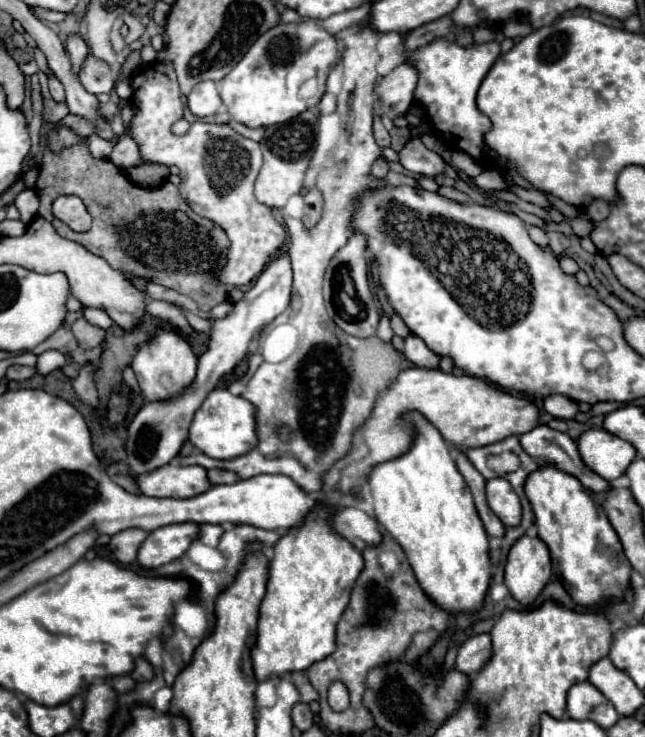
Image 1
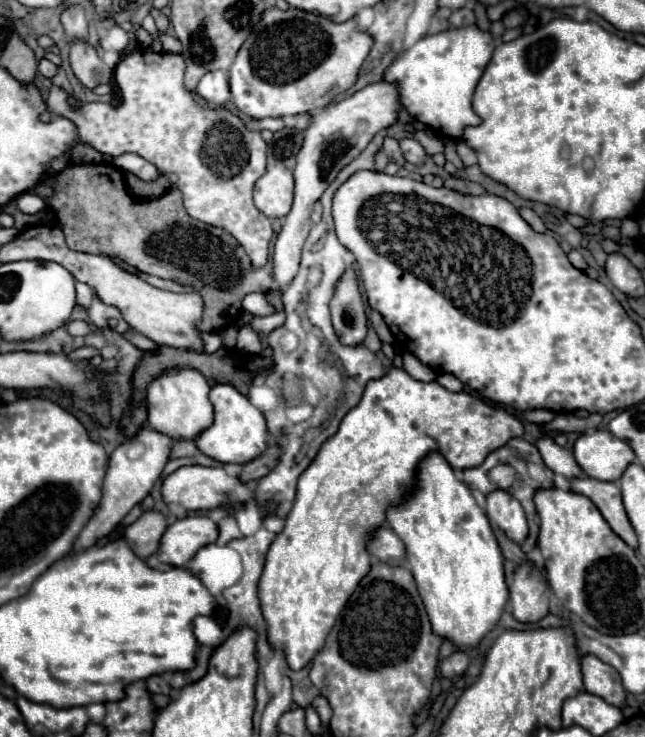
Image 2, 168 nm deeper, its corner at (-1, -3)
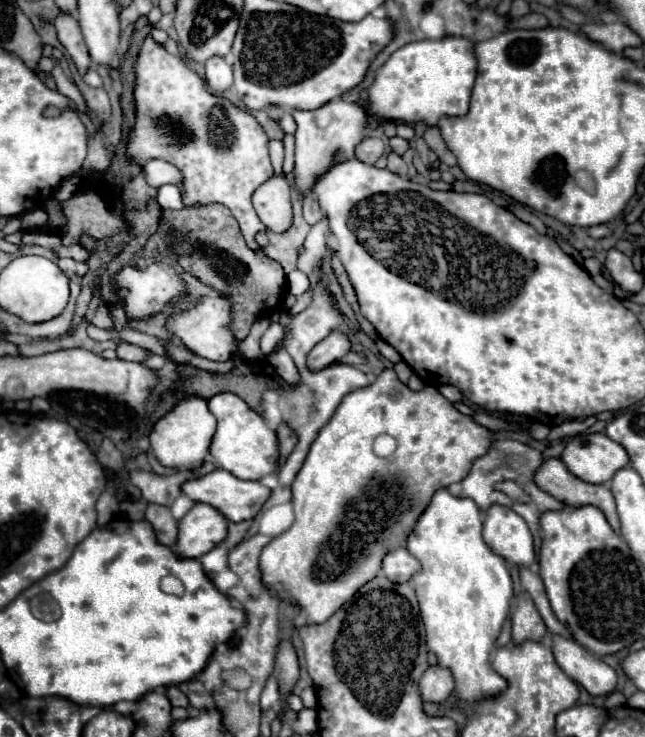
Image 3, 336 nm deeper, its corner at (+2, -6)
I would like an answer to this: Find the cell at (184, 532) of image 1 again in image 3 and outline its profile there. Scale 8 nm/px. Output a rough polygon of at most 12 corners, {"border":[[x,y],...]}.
{"border":[[207,504],[181,520],[177,556],[199,558],[227,536],[227,520]]}

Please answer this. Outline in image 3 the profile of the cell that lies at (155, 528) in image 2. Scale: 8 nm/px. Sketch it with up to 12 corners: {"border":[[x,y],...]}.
{"border":[[149,504],[145,520],[157,542],[173,546],[177,520],[165,506]]}

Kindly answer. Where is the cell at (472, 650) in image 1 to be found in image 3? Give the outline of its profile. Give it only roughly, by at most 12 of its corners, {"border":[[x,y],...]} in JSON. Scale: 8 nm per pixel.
{"border":[[443,666],[427,668],[419,682],[423,700],[445,702],[455,678]]}

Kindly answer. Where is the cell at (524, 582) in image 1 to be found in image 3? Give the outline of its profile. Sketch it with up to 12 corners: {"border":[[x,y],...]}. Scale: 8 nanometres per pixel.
{"border":[[527,592],[515,596],[515,644],[543,640],[547,626]]}

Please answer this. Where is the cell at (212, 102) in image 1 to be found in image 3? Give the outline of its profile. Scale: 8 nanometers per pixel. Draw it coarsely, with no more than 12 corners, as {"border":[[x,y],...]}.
{"border":[[209,58],[205,82],[223,94],[233,84],[233,70],[225,58]]}

